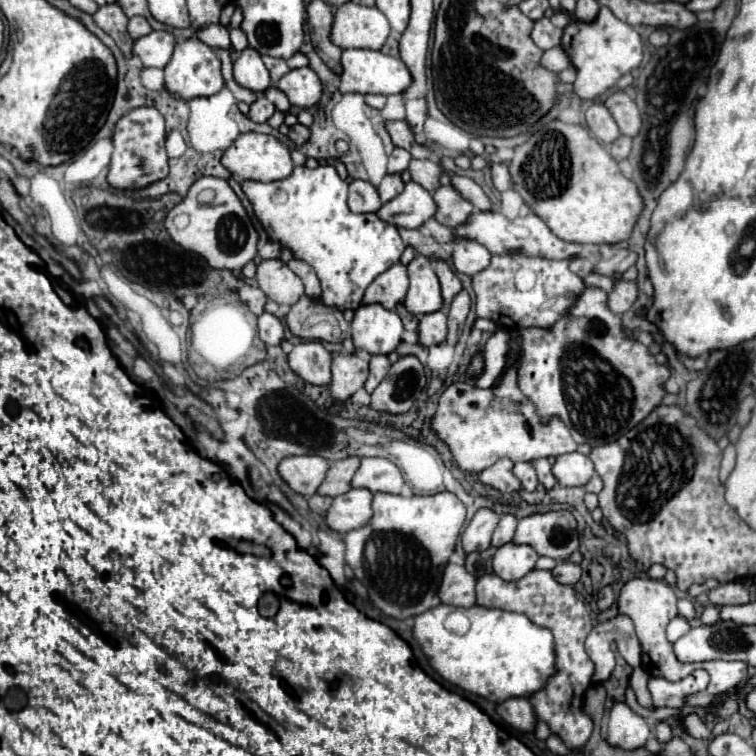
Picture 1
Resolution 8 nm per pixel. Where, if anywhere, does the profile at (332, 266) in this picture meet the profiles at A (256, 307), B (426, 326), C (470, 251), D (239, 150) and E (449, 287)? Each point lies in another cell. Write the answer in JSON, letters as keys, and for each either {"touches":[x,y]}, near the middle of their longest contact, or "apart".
{"A":"apart","B":"apart","C":"apart","D":{"touches":[269,181]},"E":"apart"}

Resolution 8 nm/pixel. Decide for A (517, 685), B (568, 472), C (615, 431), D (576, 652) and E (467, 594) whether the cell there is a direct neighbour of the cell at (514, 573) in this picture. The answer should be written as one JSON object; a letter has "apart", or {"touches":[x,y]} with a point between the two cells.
{"A":"apart","B":"apart","C":"apart","D":{"touches":[513,580]},"E":"apart"}

